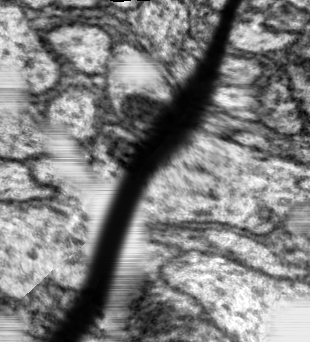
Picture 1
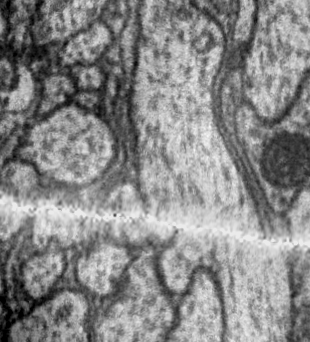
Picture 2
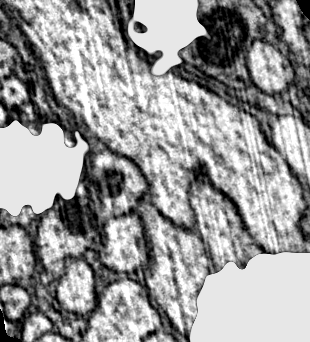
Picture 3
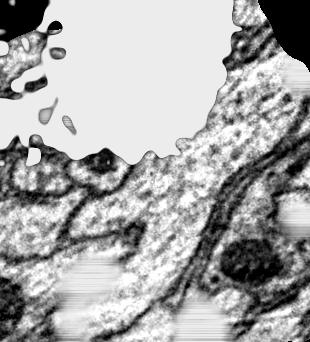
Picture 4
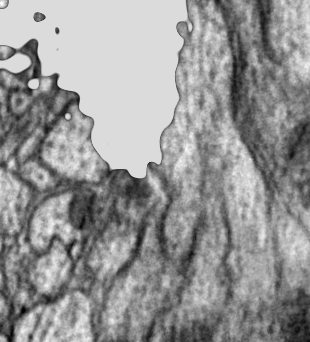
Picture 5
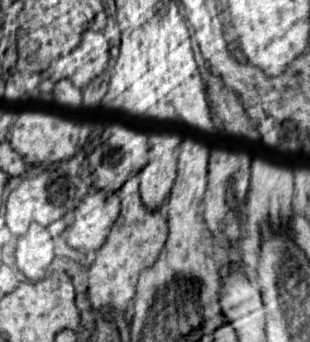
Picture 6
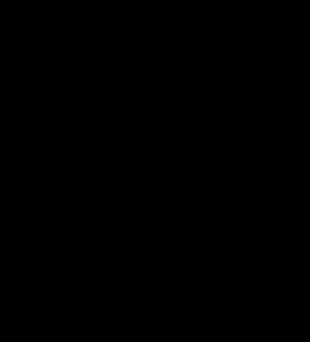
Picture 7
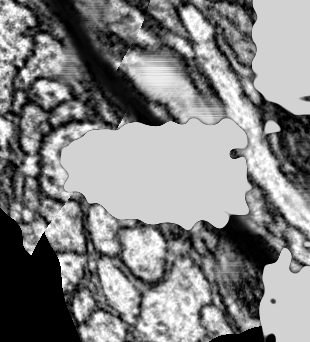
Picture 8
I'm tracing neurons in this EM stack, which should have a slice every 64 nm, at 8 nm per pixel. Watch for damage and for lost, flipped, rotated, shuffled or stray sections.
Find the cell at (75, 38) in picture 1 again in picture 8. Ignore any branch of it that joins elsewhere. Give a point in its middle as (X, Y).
(145, 251)

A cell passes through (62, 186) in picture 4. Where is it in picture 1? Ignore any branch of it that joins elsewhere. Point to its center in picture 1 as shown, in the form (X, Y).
(73, 115)

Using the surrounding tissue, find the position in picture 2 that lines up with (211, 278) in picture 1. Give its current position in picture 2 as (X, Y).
(272, 79)

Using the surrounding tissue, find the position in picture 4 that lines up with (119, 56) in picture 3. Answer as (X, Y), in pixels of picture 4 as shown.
(223, 163)

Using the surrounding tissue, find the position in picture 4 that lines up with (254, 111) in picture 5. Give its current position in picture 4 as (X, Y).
(243, 198)

